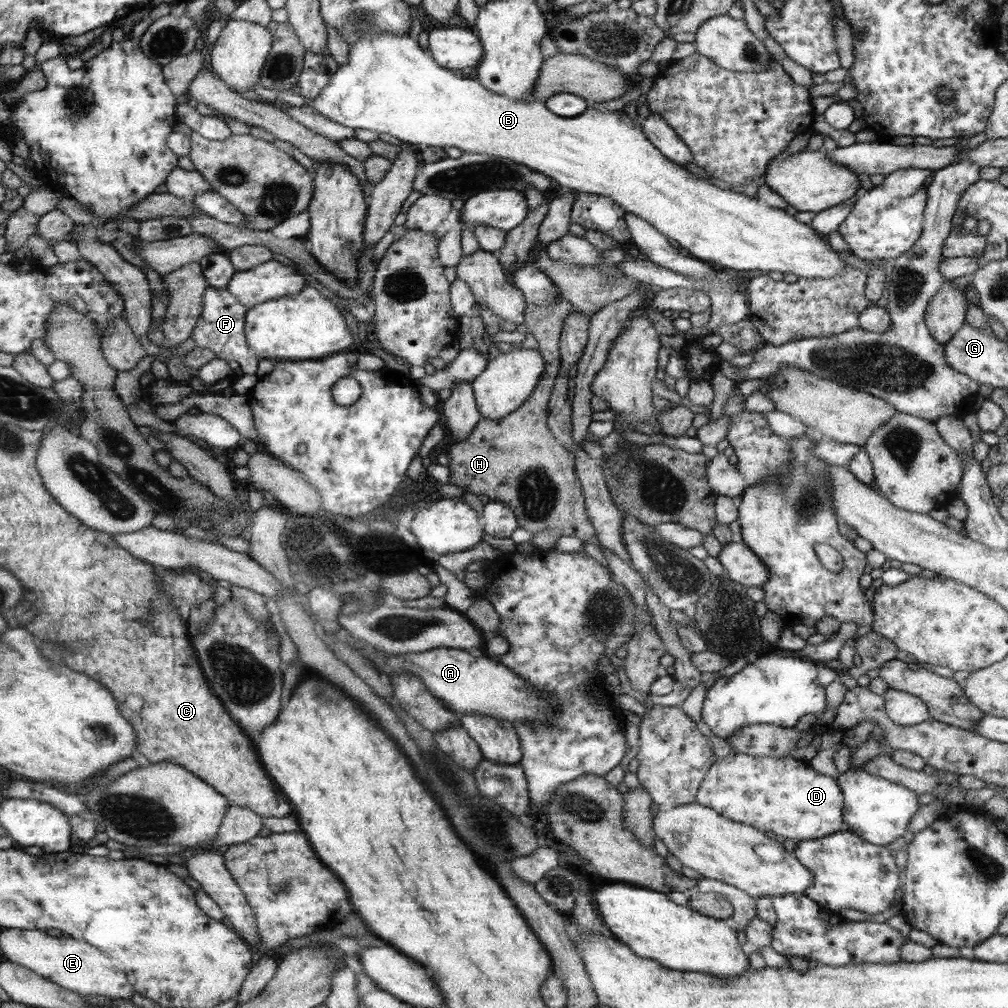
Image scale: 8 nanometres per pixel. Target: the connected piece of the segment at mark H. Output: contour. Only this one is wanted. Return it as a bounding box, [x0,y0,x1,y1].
[448,295,599,545]

